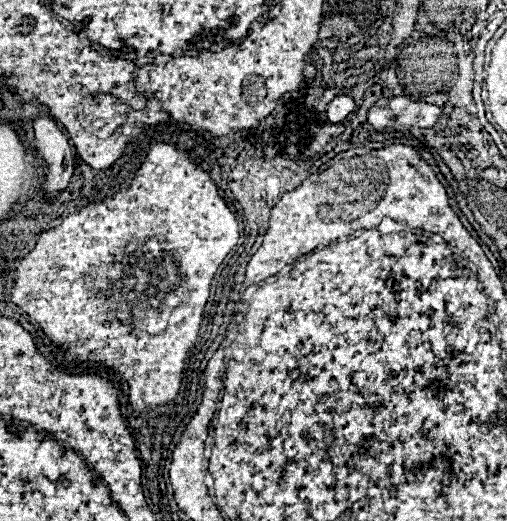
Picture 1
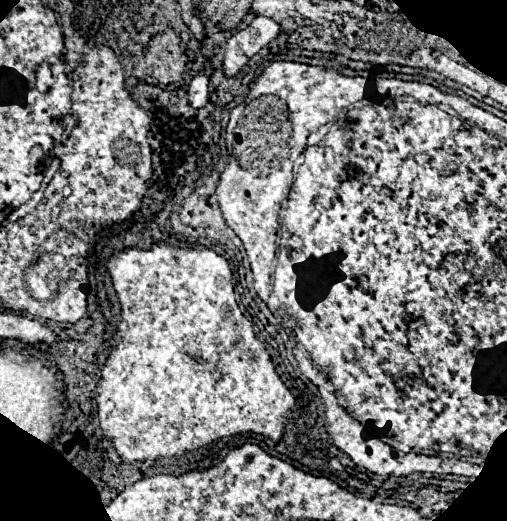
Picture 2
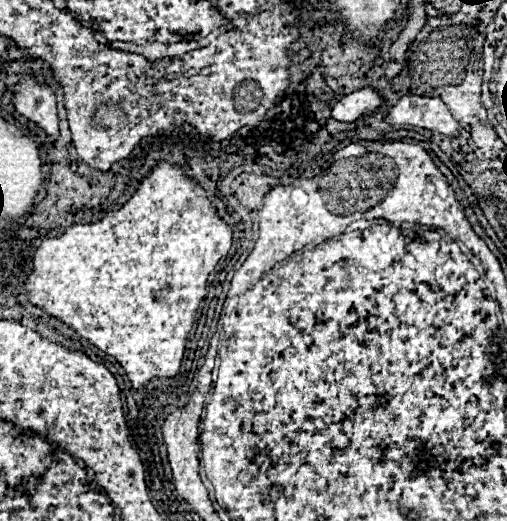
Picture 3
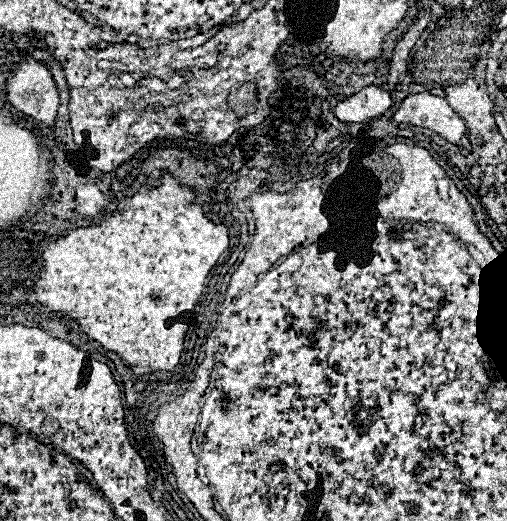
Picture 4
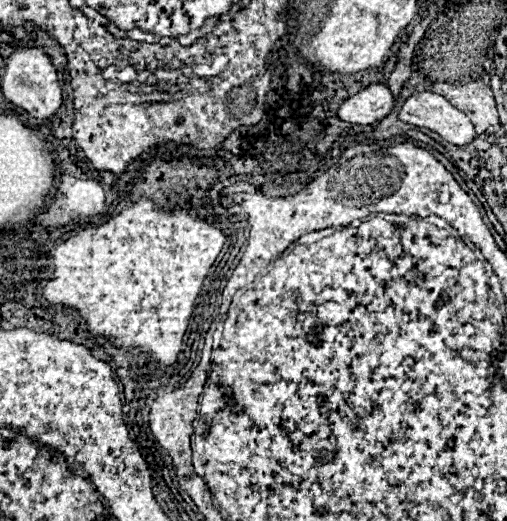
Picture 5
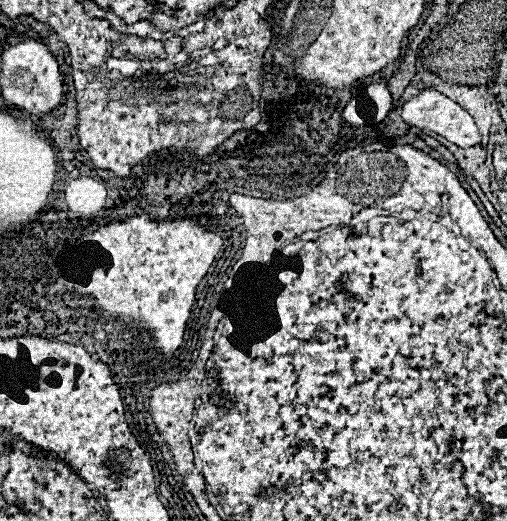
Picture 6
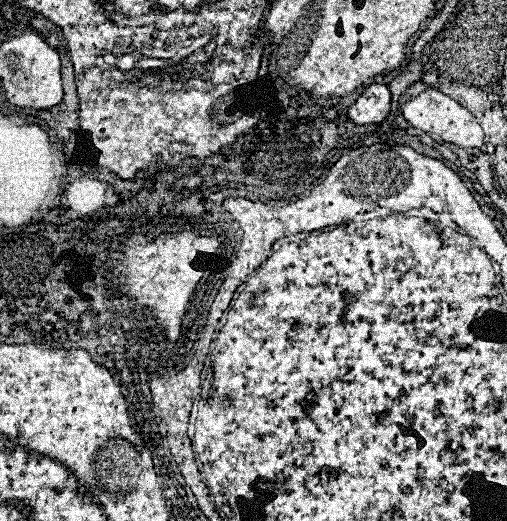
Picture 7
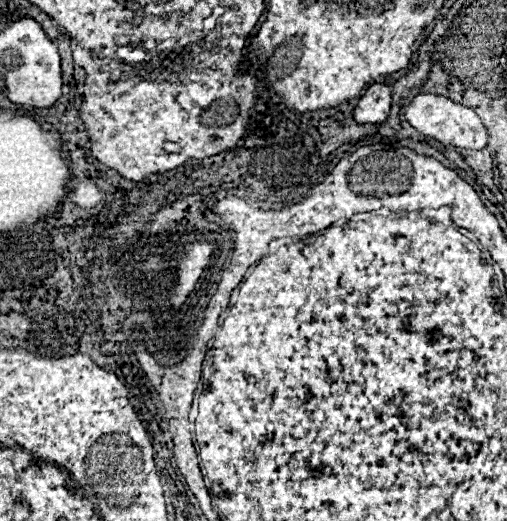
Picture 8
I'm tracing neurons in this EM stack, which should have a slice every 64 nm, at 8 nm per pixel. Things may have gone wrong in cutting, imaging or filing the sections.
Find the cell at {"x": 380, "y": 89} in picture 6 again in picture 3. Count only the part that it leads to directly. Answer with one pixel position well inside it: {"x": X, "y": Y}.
{"x": 365, "y": 101}

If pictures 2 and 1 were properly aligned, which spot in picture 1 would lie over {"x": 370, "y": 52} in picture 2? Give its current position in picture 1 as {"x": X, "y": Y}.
{"x": 487, "y": 210}

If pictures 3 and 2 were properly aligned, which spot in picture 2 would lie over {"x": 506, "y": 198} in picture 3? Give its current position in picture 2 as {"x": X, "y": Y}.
{"x": 374, "y": 30}

